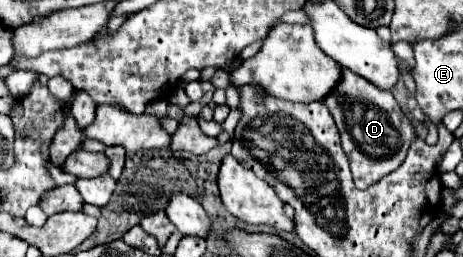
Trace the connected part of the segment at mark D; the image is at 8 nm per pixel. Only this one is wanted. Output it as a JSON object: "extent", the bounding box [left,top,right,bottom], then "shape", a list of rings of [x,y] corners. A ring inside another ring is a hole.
{"extent":[320,68,416,190],"shape":[[[342,68],[338,86],[320,102],[330,110],[340,130],[342,148],[350,160],[354,184],[358,188],[364,190],[372,186],[382,176],[390,174],[402,164],[402,158],[406,156],[406,150],[410,146],[410,138],[414,138],[416,132],[414,126],[408,122],[408,118],[402,114],[392,92],[380,90],[366,78],[350,72],[348,68]]]}

